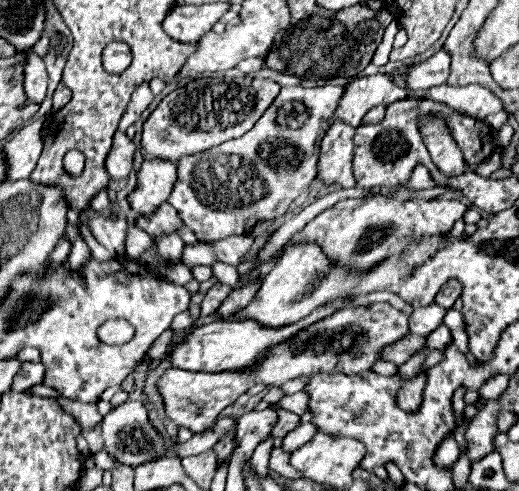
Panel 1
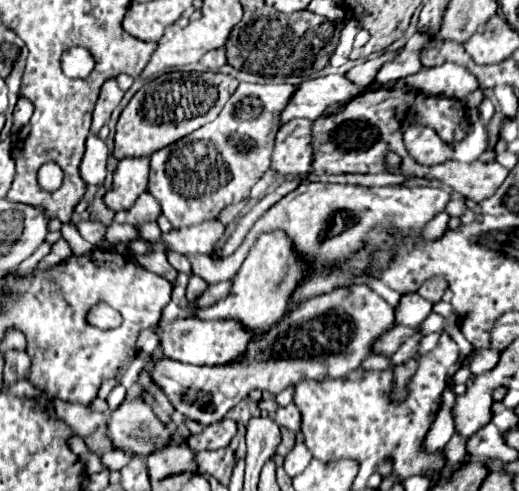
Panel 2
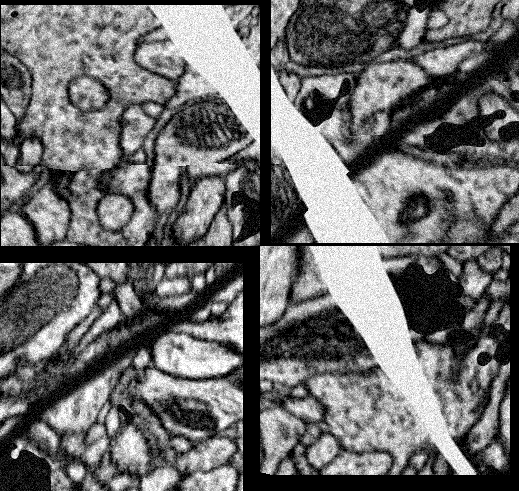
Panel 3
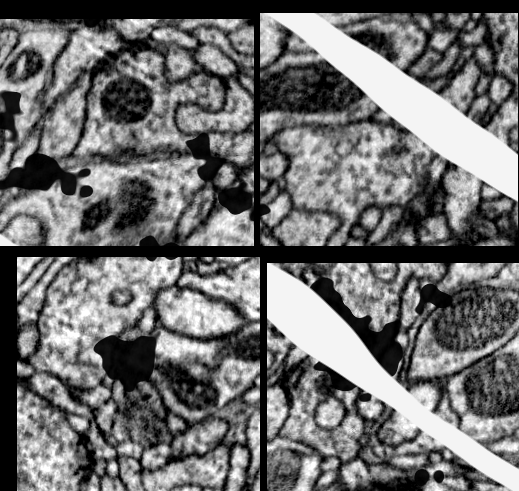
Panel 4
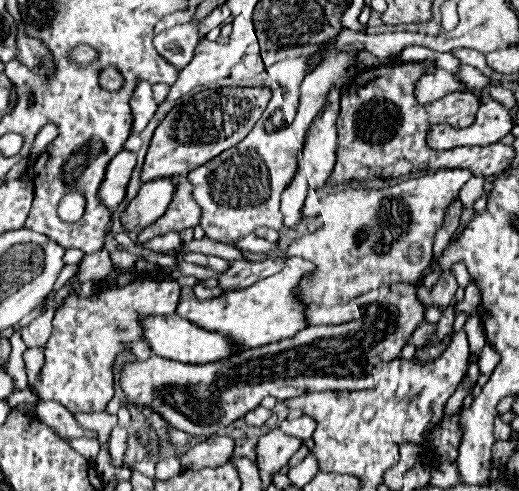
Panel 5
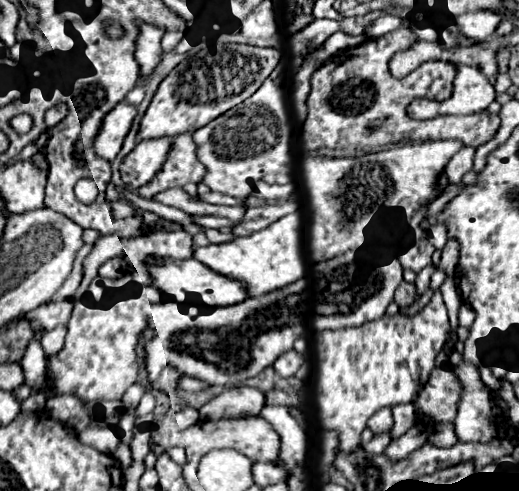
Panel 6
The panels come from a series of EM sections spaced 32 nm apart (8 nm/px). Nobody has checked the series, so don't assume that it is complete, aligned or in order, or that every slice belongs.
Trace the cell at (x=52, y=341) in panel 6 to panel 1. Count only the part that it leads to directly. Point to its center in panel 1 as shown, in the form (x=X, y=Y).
(x=31, y=374)

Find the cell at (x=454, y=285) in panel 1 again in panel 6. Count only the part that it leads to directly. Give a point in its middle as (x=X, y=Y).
(x=419, y=255)

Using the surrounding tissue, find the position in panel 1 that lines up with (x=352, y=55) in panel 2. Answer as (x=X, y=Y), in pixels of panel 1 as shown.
(x=391, y=55)

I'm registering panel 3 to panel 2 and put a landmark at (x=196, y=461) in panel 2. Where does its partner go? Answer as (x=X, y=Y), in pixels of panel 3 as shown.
(x=189, y=483)

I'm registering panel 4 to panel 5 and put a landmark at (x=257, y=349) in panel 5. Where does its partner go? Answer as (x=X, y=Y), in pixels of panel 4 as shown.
(x=250, y=325)

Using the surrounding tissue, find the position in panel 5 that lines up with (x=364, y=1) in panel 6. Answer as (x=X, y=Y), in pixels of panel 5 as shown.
(x=392, y=21)

